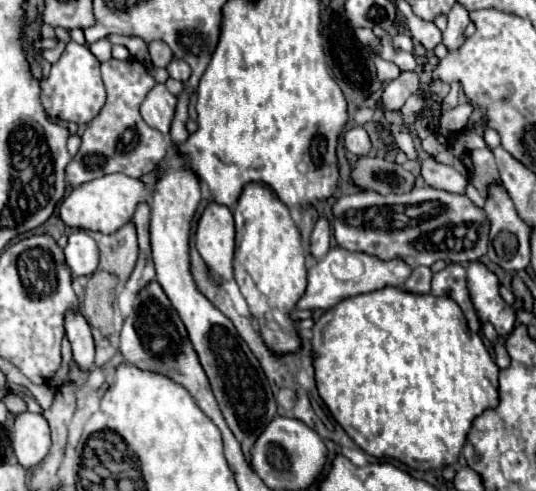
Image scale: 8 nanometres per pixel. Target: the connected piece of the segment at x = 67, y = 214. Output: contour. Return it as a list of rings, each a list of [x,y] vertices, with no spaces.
[[[113,173],[107,177],[99,177],[95,181],[89,181],[87,185],[79,185],[71,189],[71,193],[61,203],[61,219],[69,227],[79,227],[85,231],[99,231],[99,233],[111,235],[119,231],[123,225],[133,221],[137,205],[147,203],[149,195],[151,191],[141,179],[133,179],[123,173]]]

